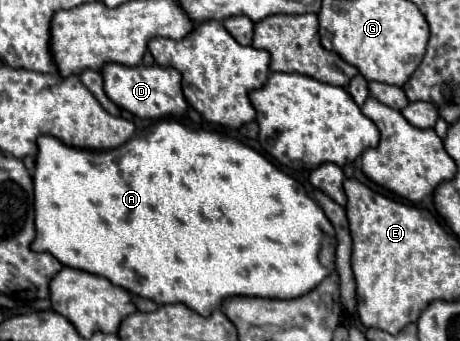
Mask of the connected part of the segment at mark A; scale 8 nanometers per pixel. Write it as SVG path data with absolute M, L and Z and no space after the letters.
M162 119L154 123L149 132L139 132L139 136L131 138L125 146L107 152L71 148L53 136L41 136L37 140L37 146L39 146L39 154L35 162L35 174L33 174L37 236L33 242L33 250L53 254L63 266L105 276L107 280L129 290L131 294L151 298L157 304L183 302L185 306L199 312L201 316L211 316L225 302L225 298L231 296L255 296L255 298L277 298L277 300L299 298L311 292L313 288L317 288L335 270L337 238L321 206L307 196L305 188L295 178L287 176L275 164L271 164L263 154L237 142L231 136L211 132L211 130L193 130L175 119Z

